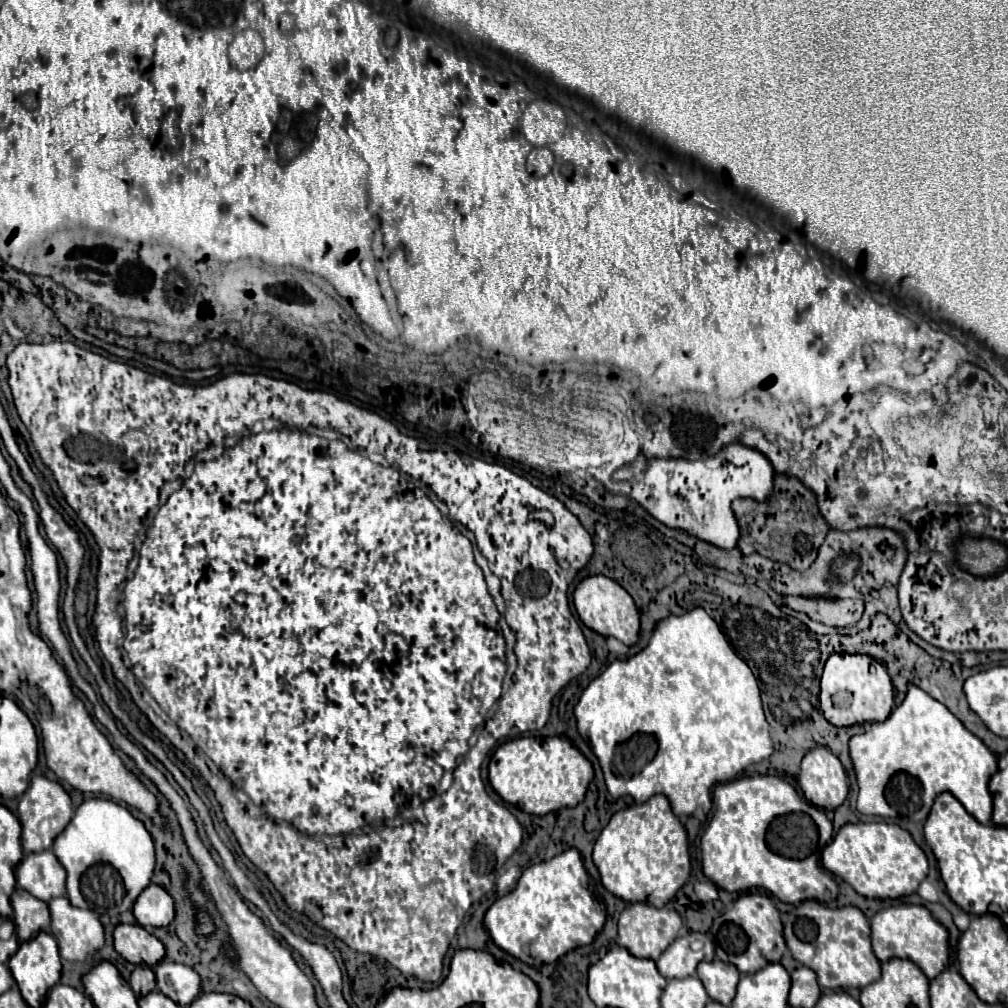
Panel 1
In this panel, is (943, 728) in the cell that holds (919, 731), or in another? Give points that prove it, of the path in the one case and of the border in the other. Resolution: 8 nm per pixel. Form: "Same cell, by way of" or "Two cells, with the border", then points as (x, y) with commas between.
Same cell, by way of (925, 720)

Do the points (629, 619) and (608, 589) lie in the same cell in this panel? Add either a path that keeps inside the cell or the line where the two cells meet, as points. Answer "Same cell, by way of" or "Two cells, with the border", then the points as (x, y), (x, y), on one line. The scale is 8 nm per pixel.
Same cell, by way of (630, 618)

